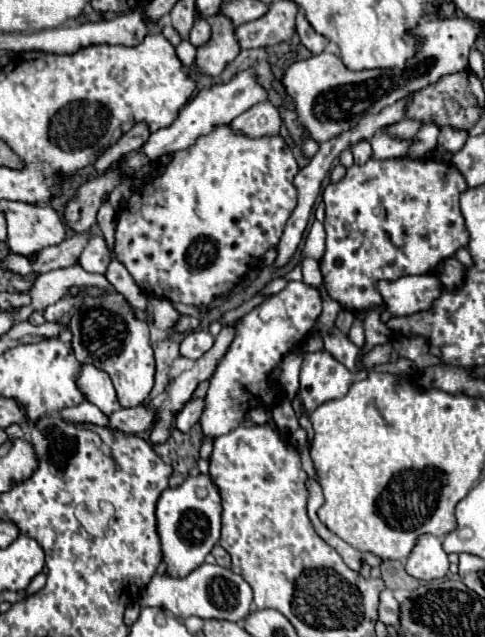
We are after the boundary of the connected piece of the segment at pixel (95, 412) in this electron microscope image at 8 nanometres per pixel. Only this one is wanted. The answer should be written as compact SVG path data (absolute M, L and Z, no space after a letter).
M84 401L82 405L76 405L76 407L70 407L70 409L62 409L60 415L66 417L66 421L90 421L90 423L108 427L106 415L90 401Z

